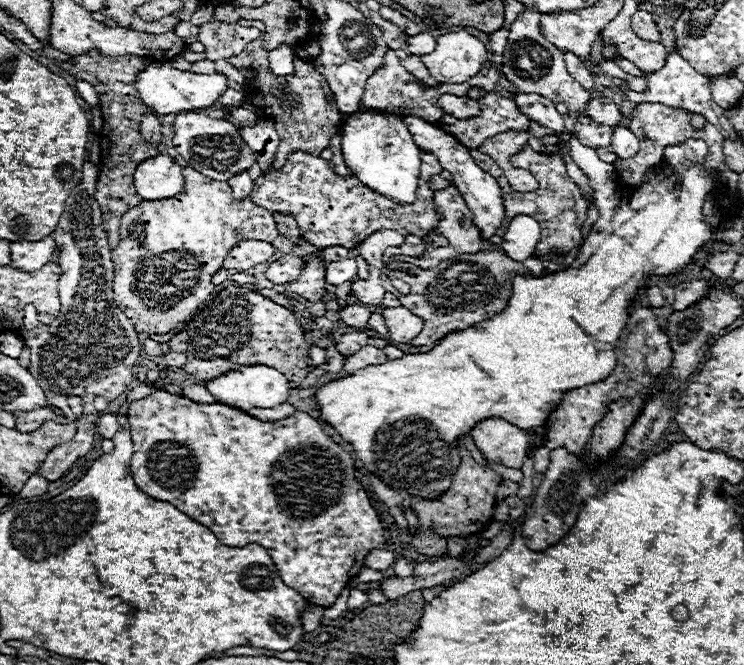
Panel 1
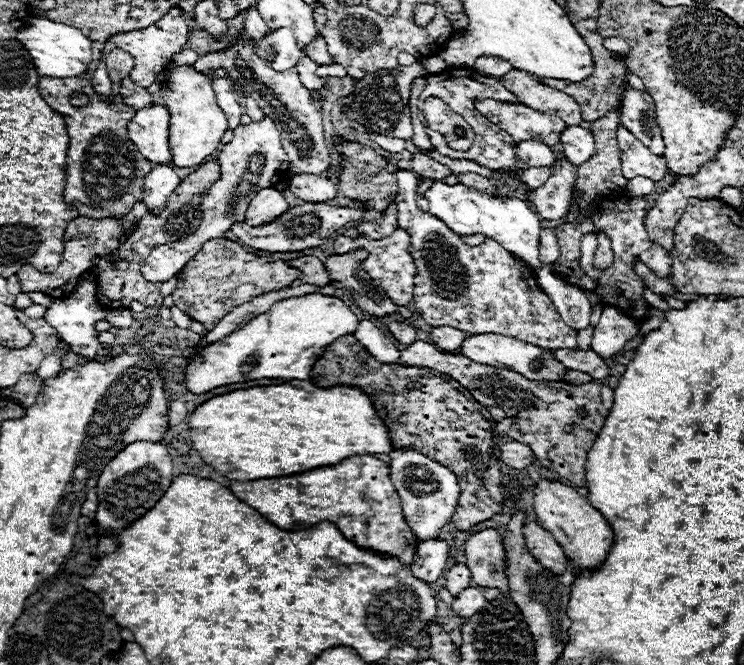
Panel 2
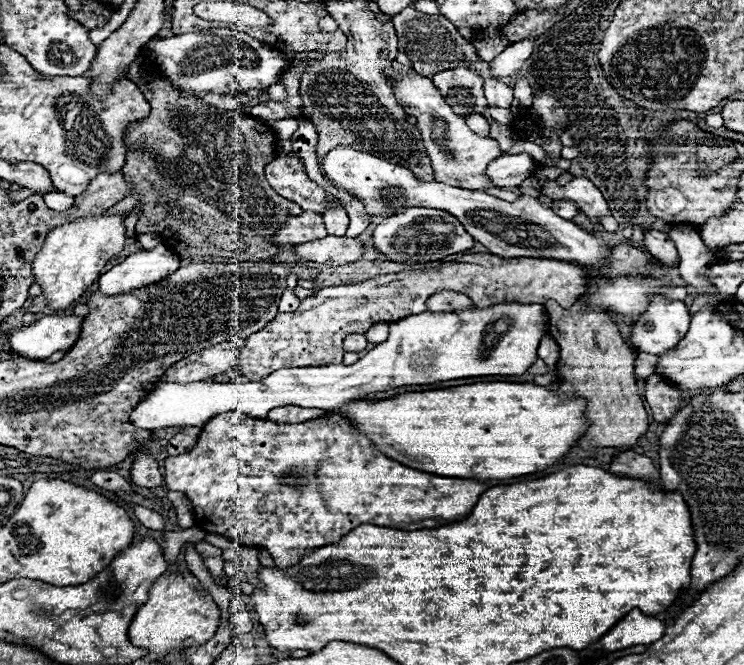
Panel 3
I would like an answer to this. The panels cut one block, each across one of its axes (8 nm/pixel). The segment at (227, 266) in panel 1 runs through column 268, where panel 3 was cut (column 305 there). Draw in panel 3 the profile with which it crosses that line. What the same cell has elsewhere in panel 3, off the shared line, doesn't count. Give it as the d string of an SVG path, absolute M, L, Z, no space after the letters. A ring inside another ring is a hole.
M326 236L322 240L312 240L296 246L296 254L306 258L308 262L328 264L328 266L344 266L358 262L364 254L364 244L360 238L346 236Z

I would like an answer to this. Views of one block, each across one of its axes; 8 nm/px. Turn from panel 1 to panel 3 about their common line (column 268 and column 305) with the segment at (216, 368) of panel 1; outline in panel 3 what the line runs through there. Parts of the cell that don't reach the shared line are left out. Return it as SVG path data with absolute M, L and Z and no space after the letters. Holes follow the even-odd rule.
M464 254L456 262L444 262L438 268L428 268L428 270L410 270L410 272L400 272L400 274L384 274L376 276L366 282L350 284L350 286L330 286L314 292L302 304L298 306L296 312L290 314L278 314L272 322L268 322L262 330L250 334L246 338L246 346L240 350L238 362L240 370L248 378L266 378L268 374L276 372L278 368L288 368L288 366L326 366L332 362L342 362L344 348L342 340L348 334L364 334L370 326L378 322L396 322L400 318L406 318L410 314L420 314L426 312L426 300L440 292L440 290L456 290L472 298L472 302L478 308L484 306L494 306L502 302L522 302L522 304L544 304L546 300L556 300L560 306L570 308L578 296L588 290L588 272L582 266L576 266L572 262L556 262L548 258L498 258L494 254Z

